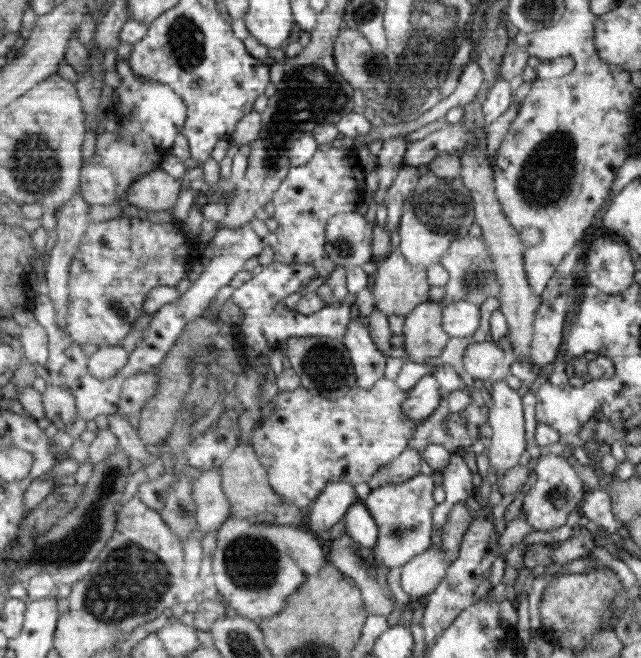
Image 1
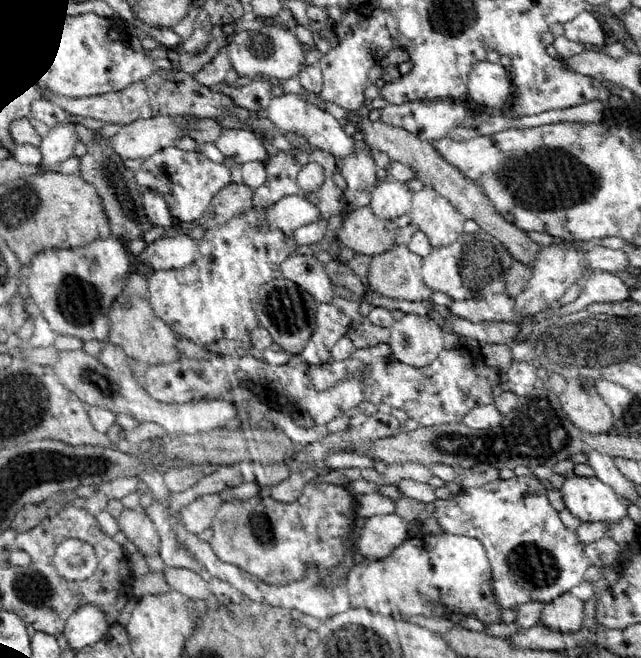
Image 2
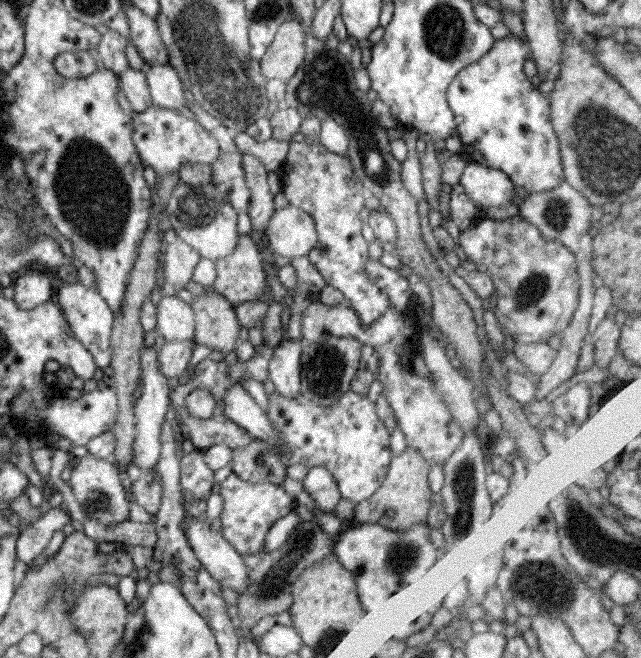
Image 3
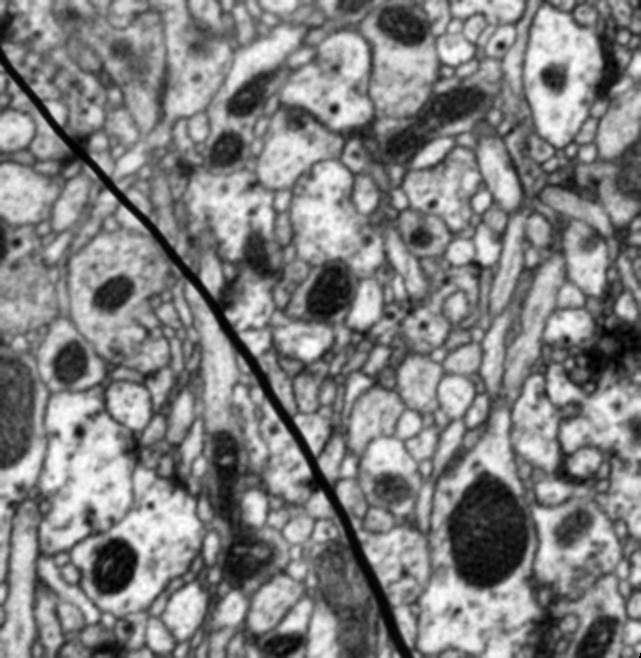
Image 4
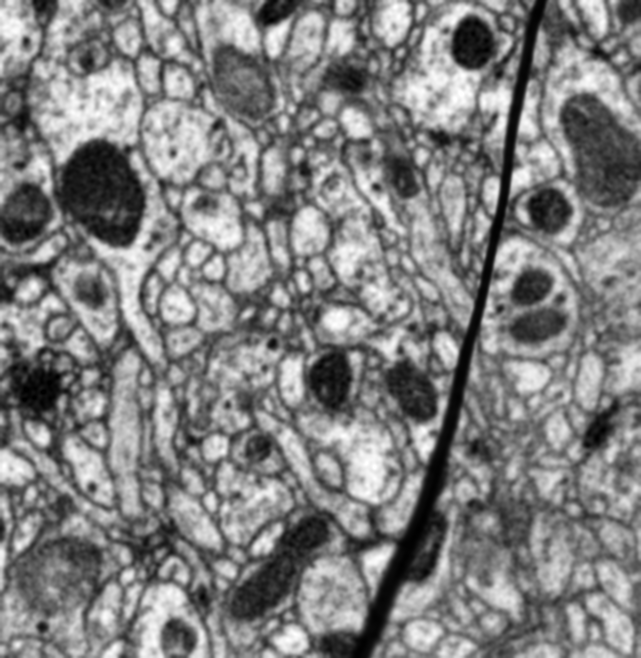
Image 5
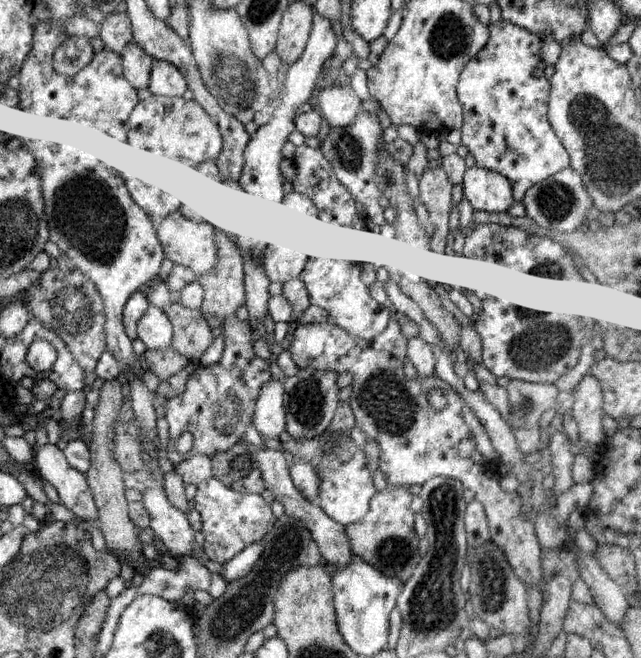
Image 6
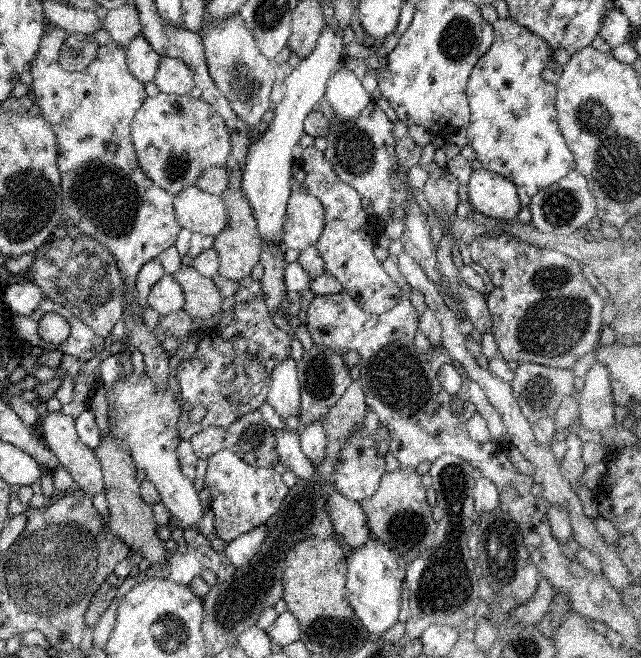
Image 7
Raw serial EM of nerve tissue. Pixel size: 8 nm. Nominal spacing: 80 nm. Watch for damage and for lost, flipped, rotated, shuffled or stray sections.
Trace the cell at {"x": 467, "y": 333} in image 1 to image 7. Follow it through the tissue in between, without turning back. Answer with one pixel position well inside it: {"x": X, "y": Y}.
{"x": 167, "y": 297}

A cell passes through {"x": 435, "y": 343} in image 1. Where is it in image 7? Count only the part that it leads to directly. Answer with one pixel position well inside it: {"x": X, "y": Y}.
{"x": 203, "y": 298}

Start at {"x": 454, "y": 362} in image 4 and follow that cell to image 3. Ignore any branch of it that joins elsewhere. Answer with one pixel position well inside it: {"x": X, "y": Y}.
{"x": 174, "y": 357}

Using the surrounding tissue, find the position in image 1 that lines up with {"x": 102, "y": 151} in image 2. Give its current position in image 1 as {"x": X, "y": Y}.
{"x": 397, "y": 600}

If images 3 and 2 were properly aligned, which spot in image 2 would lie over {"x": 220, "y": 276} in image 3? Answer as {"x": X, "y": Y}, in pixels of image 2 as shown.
{"x": 411, "y": 257}

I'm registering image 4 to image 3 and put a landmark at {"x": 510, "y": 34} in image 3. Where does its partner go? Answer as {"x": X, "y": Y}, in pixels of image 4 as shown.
{"x": 54, "y": 547}

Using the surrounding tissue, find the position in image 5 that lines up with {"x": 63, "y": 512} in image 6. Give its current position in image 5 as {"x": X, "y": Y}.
{"x": 79, "y": 494}

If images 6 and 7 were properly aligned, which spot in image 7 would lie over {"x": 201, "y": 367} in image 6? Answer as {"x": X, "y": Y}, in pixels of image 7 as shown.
{"x": 215, "y": 336}

